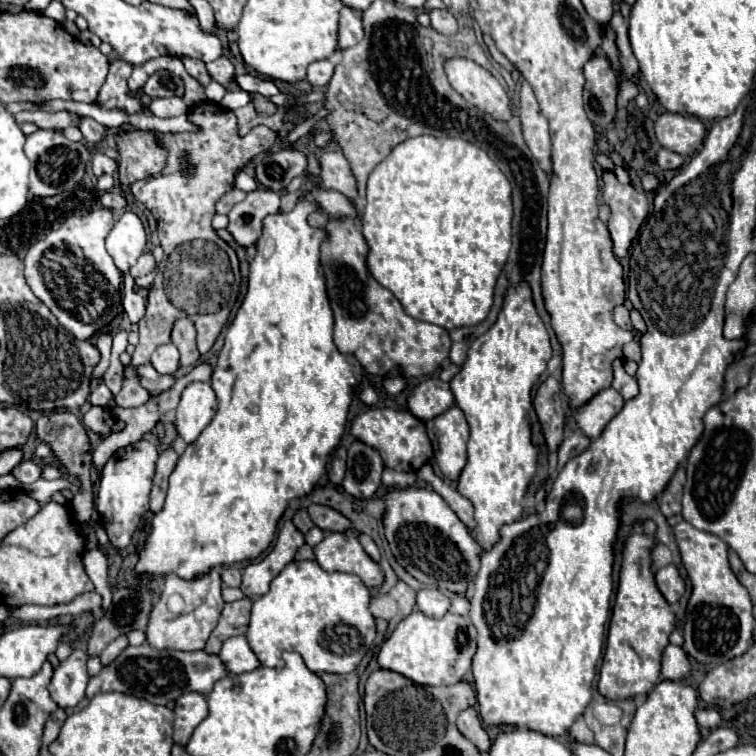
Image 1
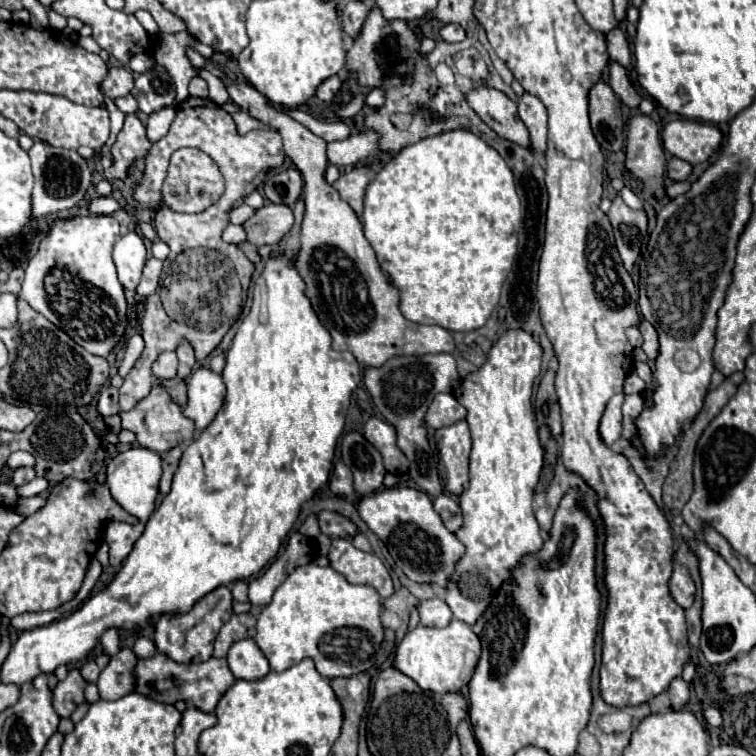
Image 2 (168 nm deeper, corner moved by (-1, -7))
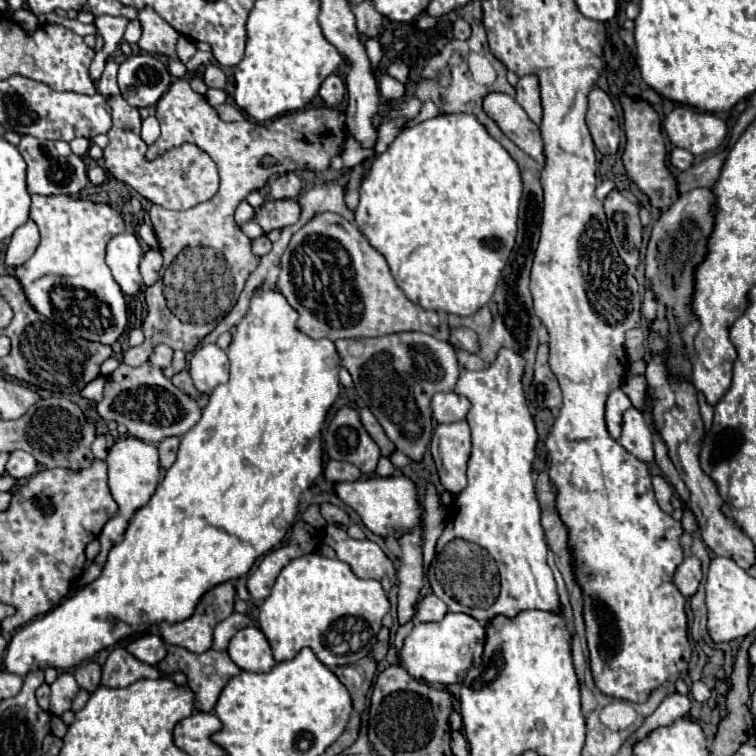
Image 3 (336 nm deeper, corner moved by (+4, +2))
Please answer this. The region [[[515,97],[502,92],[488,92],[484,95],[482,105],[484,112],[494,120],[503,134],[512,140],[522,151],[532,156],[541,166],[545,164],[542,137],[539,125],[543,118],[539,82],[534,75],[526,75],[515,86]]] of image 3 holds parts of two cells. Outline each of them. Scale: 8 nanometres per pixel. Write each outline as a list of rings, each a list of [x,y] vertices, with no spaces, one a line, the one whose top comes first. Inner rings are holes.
[[[526,75],[515,86],[515,99],[526,111],[534,124],[540,125],[543,118],[539,82],[534,75]]]
[[[488,92],[483,97],[482,105],[484,112],[496,122],[509,140],[541,166],[545,164],[539,125],[530,121],[515,97],[502,92]]]

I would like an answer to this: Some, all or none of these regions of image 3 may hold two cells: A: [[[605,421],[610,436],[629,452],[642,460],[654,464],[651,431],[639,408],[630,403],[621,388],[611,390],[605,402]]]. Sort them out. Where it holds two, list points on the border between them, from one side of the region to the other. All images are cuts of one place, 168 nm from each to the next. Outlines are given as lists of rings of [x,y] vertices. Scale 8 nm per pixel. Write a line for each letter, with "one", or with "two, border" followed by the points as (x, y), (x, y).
A: two, border (632, 406), (630, 405), (622, 413), (619, 440)

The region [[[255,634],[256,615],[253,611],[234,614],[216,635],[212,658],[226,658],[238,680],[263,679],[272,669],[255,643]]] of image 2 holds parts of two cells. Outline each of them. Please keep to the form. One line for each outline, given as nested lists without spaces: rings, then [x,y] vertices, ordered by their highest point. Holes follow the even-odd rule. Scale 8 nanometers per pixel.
[[[253,611],[234,614],[223,624],[214,641],[212,658],[226,658],[231,645],[243,639],[255,638],[256,615]]]
[[[254,638],[233,643],[226,659],[233,676],[238,680],[256,681],[263,679],[272,670],[269,661],[255,643]]]

